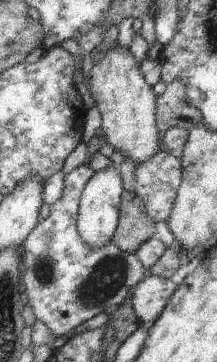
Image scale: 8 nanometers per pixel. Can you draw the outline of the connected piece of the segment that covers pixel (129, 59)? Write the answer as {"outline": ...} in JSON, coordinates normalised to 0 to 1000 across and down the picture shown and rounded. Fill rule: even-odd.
{"outline":[[[539,116],[461,166],[433,171],[410,215],[415,257],[470,323],[461,365],[484,376],[479,395],[507,395],[525,417],[553,417],[576,439],[627,453],[710,434],[737,401],[733,356],[714,348],[724,262],[664,221],[645,185],[650,177],[627,171],[594,135],[567,138]]]}

